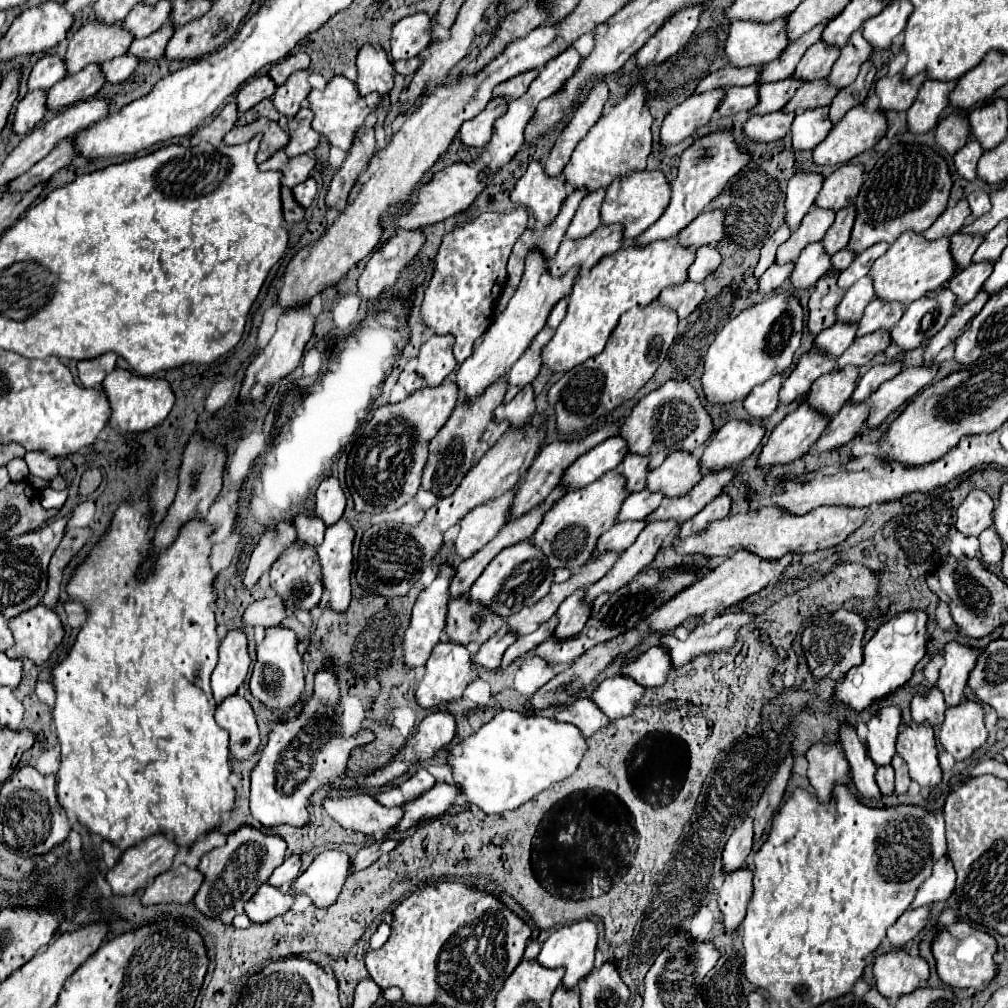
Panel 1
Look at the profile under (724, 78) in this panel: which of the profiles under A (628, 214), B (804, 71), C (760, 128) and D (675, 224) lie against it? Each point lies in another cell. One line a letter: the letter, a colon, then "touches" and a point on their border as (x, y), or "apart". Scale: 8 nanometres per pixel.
A: apart
B: apart
C: apart
D: apart

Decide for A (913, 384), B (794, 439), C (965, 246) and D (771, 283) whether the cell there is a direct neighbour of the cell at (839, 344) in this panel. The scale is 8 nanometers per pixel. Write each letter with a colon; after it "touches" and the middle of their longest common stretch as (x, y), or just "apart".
A: apart
B: apart
C: apart
D: apart

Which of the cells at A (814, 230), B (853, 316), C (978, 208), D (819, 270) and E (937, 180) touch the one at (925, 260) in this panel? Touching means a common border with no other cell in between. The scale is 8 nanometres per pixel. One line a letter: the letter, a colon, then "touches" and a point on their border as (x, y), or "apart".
A: apart
B: touches (872, 284)
C: apart
D: apart
E: touches (906, 231)

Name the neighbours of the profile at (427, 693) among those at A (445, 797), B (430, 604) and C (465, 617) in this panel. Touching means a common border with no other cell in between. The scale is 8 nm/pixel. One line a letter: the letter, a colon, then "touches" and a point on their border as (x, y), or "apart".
A: apart
B: touches (431, 652)
C: touches (457, 643)

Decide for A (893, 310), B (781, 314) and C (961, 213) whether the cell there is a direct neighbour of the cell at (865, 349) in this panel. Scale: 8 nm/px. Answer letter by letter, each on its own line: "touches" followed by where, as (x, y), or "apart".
A: touches (871, 333)
B: apart
C: apart

